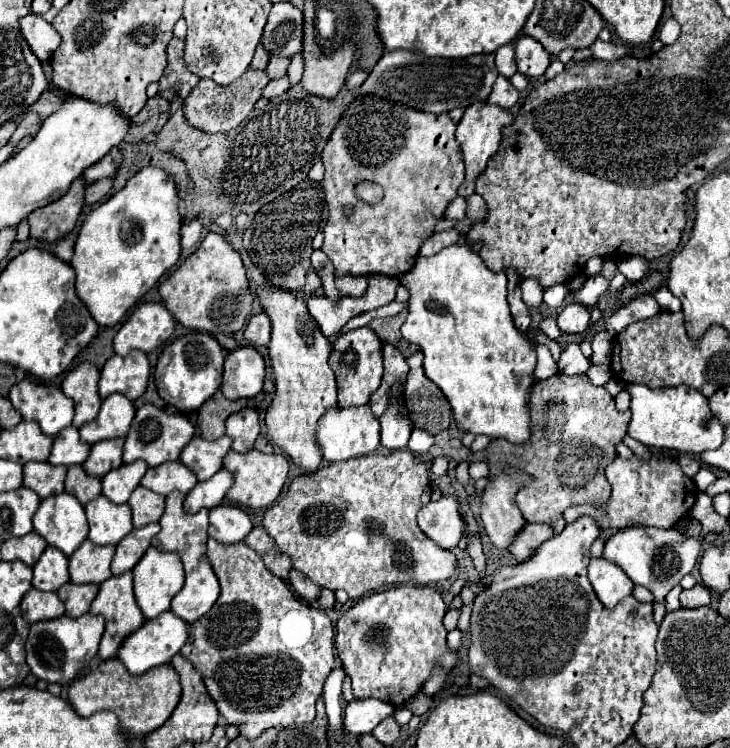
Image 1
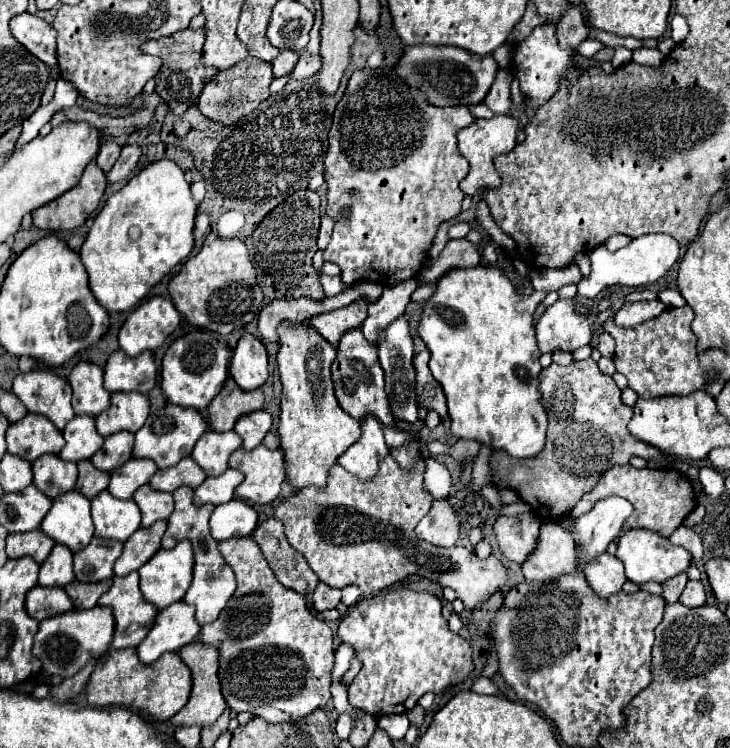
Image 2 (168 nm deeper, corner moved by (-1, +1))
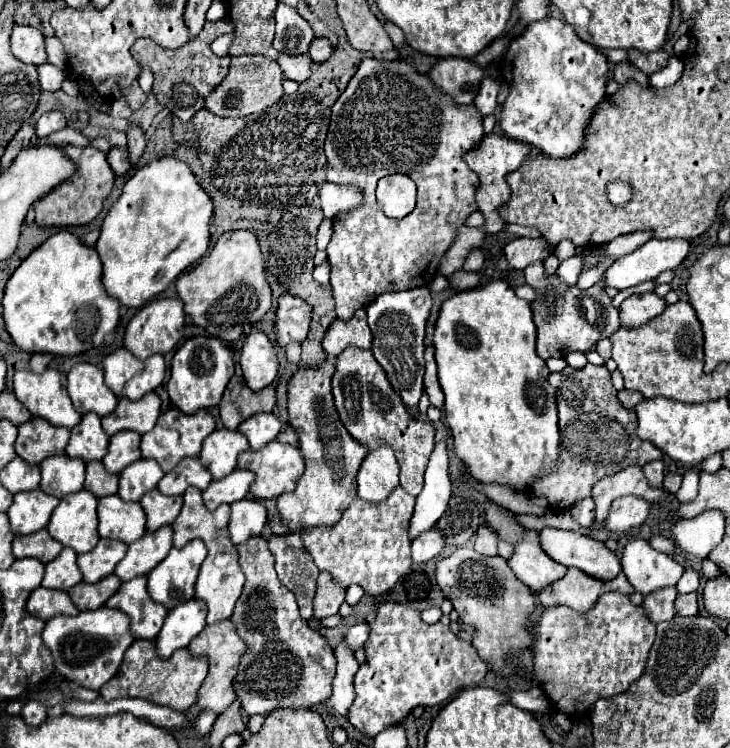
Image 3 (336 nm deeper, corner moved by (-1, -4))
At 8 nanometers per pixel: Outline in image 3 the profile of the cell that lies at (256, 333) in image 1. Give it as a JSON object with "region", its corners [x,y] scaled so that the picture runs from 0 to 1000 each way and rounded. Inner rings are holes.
{"region":[[[388,393],[382,398],[374,433],[379,460],[388,465],[396,457],[415,457],[423,444],[423,430],[426,430],[423,406],[399,393]]]}

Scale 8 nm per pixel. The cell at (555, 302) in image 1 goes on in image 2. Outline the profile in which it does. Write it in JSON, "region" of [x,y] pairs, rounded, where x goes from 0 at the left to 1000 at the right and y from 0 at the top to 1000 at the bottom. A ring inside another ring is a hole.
{"region":[[[667,354],[621,360],[599,376],[596,394],[582,405],[574,429],[574,448],[590,469],[588,493],[612,531],[618,579],[623,584],[651,587],[675,603],[686,600],[708,614],[733,611],[747,598],[749,552],[738,525],[738,499],[744,491],[738,488],[741,469],[733,456],[730,418],[751,393],[733,389],[723,397],[711,398],[708,386],[689,362]]]}

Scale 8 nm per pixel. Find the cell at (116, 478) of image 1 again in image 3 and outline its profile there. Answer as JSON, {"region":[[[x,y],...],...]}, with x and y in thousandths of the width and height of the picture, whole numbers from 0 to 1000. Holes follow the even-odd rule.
{"region":[[[188,615],[163,634],[163,663],[171,671],[190,668],[199,658],[210,655],[223,639],[223,628],[212,615]]]}

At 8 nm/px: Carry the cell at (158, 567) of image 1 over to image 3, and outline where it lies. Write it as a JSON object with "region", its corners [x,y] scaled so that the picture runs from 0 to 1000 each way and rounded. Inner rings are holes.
{"region":[[[262,722],[253,733],[234,733],[229,746],[201,767],[204,797],[232,816],[262,802],[281,741],[284,735],[275,722]]]}

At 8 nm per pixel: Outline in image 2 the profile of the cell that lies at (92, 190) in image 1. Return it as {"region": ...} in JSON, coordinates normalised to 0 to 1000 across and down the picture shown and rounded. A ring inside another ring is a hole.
{"region":[[[171,194],[168,202],[166,202],[163,215],[160,215],[158,223],[147,231],[147,242],[149,242],[149,245],[158,245],[158,242],[171,239],[171,237],[188,223],[190,213],[193,213],[193,197],[190,197],[190,194]]]}

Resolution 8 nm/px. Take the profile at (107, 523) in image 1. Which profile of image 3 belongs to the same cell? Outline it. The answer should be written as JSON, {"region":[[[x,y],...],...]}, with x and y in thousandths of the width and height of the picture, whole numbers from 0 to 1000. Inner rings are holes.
{"region":[[[158,663],[136,666],[136,717],[179,727],[199,714],[199,684],[190,671],[168,671]]]}

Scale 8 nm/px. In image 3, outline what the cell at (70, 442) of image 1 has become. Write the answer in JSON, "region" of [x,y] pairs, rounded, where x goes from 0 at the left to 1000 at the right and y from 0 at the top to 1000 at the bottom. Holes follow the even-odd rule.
{"region":[[[116,553],[114,561],[97,575],[97,588],[89,599],[89,607],[116,618],[138,615],[147,607],[147,594],[149,583],[144,583],[133,553]]]}

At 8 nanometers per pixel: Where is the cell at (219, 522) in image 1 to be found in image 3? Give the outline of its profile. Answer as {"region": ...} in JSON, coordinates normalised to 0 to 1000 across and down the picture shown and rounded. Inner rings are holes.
{"region":[[[327,668],[316,676],[314,719],[319,727],[330,727],[347,717],[355,717],[366,695],[363,679],[352,668]]]}

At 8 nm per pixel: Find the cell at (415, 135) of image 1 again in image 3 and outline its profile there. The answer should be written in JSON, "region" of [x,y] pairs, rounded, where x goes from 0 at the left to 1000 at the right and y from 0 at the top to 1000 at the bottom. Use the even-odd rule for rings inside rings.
{"region":[[[500,78],[492,86],[489,99],[456,139],[453,168],[445,187],[448,241],[456,246],[484,246],[500,257],[495,278],[467,283],[456,291],[456,318],[448,329],[448,348],[453,353],[462,425],[478,428],[486,414],[500,412],[511,398],[516,398],[516,393],[590,380],[607,337],[623,318],[626,302],[632,302],[637,291],[653,281],[651,249],[656,249],[656,238],[634,217],[634,203],[651,198],[659,184],[662,155],[653,142],[626,142],[615,128],[604,126],[604,120],[593,115],[588,102],[571,99],[558,83]],[[541,230],[558,233],[571,246],[571,275],[552,291],[533,291],[522,286],[514,267],[516,241]]]}

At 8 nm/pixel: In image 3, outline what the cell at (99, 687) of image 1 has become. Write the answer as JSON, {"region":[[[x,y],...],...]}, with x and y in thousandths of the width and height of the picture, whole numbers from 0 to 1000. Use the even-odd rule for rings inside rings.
{"region":[[[185,856],[171,872],[166,898],[160,898],[149,912],[144,912],[144,917],[138,917],[136,930],[147,939],[177,930],[177,933],[199,933],[210,941],[226,941],[223,939],[226,933],[232,947],[253,952],[267,941],[270,922],[275,920],[281,904],[284,904],[284,880],[264,880],[256,872],[256,866],[248,866],[234,880],[221,882],[215,880],[215,874],[210,874],[210,856]]]}

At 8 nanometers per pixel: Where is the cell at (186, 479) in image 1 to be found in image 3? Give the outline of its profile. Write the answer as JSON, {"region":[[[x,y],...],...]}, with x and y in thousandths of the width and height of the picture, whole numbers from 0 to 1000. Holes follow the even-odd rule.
{"region":[[[251,612],[240,623],[240,628],[229,631],[218,642],[215,655],[226,663],[248,663],[259,650],[281,655],[289,642],[292,639],[289,639],[286,628],[281,628],[281,623],[275,623],[273,612]]]}

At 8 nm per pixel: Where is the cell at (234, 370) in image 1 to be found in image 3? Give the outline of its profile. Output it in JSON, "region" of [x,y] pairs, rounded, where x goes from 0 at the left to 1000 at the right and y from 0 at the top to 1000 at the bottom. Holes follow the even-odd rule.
{"region":[[[347,441],[336,452],[327,487],[333,495],[336,511],[347,524],[360,521],[363,516],[368,516],[377,508],[379,476],[377,476],[374,460],[368,457],[368,452],[360,444]]]}

